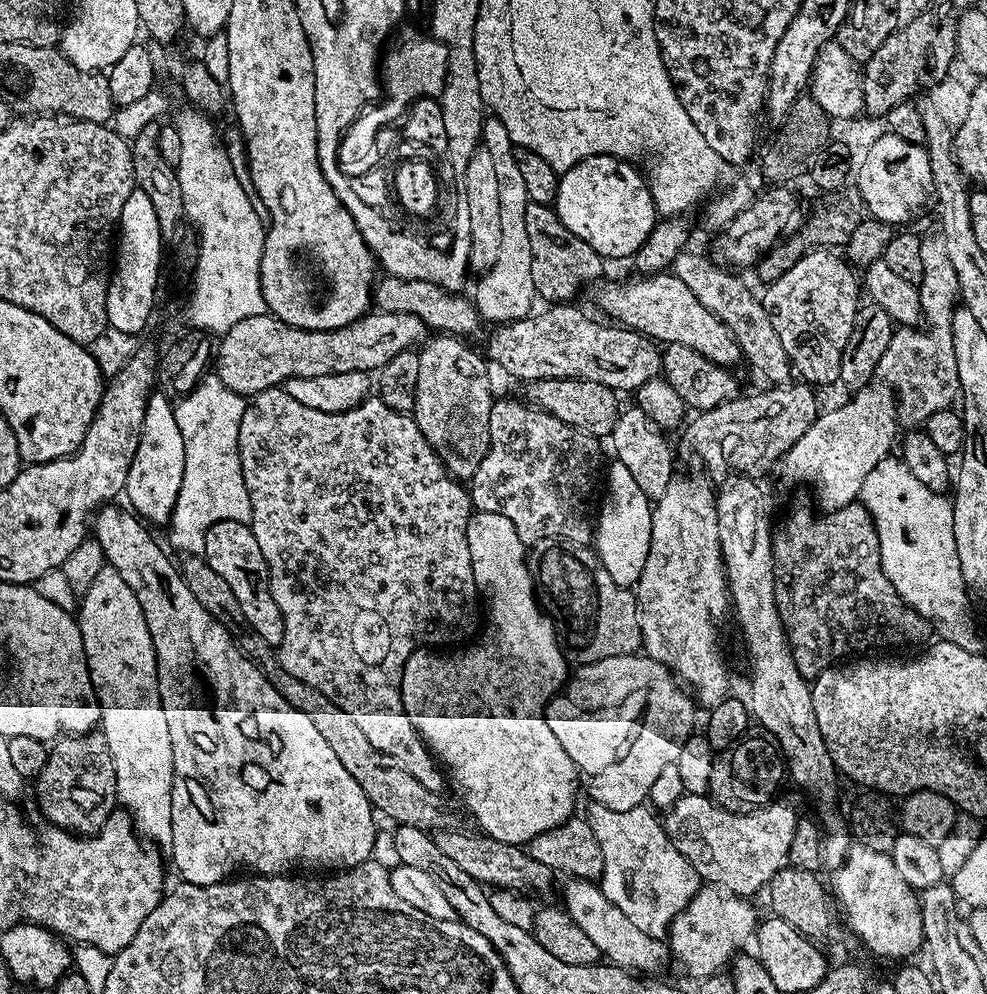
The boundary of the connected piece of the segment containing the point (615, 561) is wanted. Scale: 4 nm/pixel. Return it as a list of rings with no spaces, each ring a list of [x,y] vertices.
[[[628,480],[628,488],[620,488],[617,492],[612,492],[608,496],[608,501],[600,508],[600,521],[597,519],[594,524],[594,551],[610,572],[614,582],[618,586],[631,589],[642,574],[646,566],[646,554],[650,554],[650,526],[652,525],[653,505],[646,494],[642,494],[642,489],[638,487],[638,482]]]

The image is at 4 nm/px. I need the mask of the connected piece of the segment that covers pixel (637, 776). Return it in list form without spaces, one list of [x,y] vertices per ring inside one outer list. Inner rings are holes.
[[[635,654],[579,665],[563,689],[549,700],[544,717],[554,730],[554,738],[562,742],[562,750],[570,754],[570,762],[576,764],[579,783],[583,791],[588,791],[587,799],[610,810],[634,810],[648,800],[658,774],[676,763],[683,744],[693,735],[696,708],[697,701],[685,691],[672,669],[646,654]]]

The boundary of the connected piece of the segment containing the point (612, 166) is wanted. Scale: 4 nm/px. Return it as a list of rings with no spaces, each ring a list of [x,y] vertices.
[[[591,156],[563,173],[556,191],[554,207],[566,230],[585,240],[609,261],[620,260],[623,256],[635,257],[658,222],[648,181],[632,168],[635,167],[629,161],[617,160],[614,156]]]

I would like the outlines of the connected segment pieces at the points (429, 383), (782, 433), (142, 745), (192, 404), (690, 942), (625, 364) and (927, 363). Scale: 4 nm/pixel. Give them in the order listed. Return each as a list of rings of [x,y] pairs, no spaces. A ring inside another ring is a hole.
[[[440,334],[435,338],[429,339],[419,349],[414,419],[418,430],[422,430],[426,442],[430,442],[452,479],[468,482],[478,470],[478,466],[482,466],[482,458],[486,458],[490,446],[490,410],[494,395],[492,396],[492,384],[488,381],[489,365],[481,353],[480,357],[474,349],[467,348],[463,339],[447,334]]]
[[[804,382],[794,384],[766,388],[766,391],[750,396],[745,394],[737,396],[721,403],[718,407],[697,413],[695,419],[684,430],[681,446],[686,453],[694,454],[702,462],[705,468],[703,471],[715,483],[723,483],[733,475],[761,479],[760,476],[779,463],[781,457],[789,452],[799,438],[802,438],[819,416],[820,406],[816,404],[813,387]]]
[[[103,567],[97,570],[92,585],[85,590],[80,600],[80,616],[78,612],[88,673],[100,703],[99,727],[113,758],[117,801],[132,817],[137,833],[145,841],[162,846],[172,836],[172,747],[156,681],[156,651],[134,590],[122,582],[122,574],[118,574],[118,570]]]
[[[208,374],[179,402],[175,410],[184,443],[184,473],[166,531],[169,542],[180,554],[200,554],[206,530],[214,522],[247,521],[250,516],[250,494],[242,478],[238,450],[238,430],[246,400],[226,388],[214,374]]]
[[[704,886],[692,901],[672,921],[670,929],[670,952],[680,956],[684,968],[695,978],[715,976],[720,968],[729,963],[741,951],[744,943],[755,937],[758,915],[752,909],[753,901],[734,896],[719,886]],[[713,887],[713,888],[712,888]],[[672,938],[672,940],[671,940]],[[740,948],[740,949],[739,949]]]
[[[572,302],[545,308],[548,308],[545,312],[537,311],[523,320],[509,320],[493,327],[492,337],[488,340],[487,359],[523,382],[589,380],[629,394],[661,375],[662,352],[657,341],[649,340],[630,328],[613,326],[608,322],[599,324],[582,309],[575,308]]]
[[[938,234],[921,235],[920,250],[922,282],[918,287],[923,326],[897,327],[890,346],[886,346],[886,354],[882,354],[882,362],[876,367],[876,376],[895,392],[899,419],[903,423],[905,420],[908,426],[923,425],[930,414],[952,408],[952,399],[957,399],[960,390],[952,337],[952,318],[960,300],[958,274],[954,274],[954,265],[946,255],[946,242]]]

